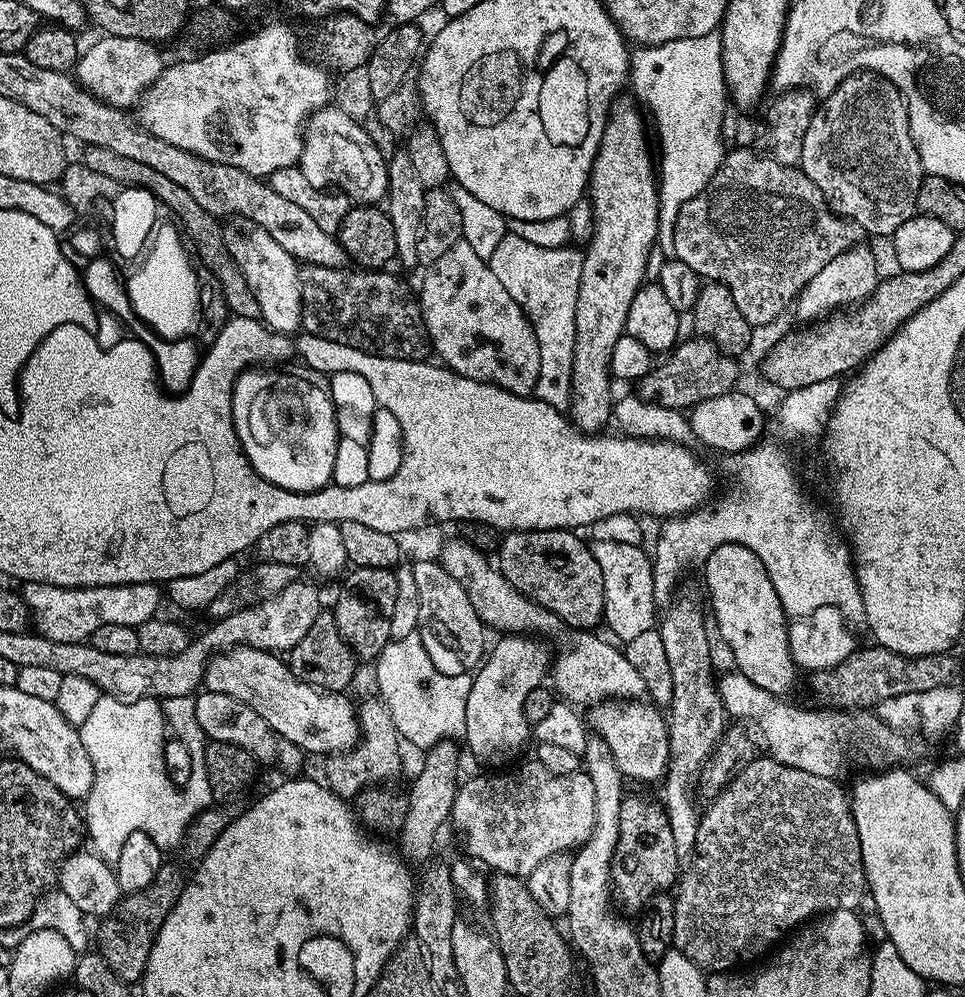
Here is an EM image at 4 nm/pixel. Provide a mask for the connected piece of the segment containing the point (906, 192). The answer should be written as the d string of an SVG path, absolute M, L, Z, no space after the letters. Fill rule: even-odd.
M853 72L847 76L810 118L798 165L828 200L837 216L865 228L872 236L891 237L902 222L917 215L918 186L926 173L914 138L910 134L910 118L904 95L879 72Z

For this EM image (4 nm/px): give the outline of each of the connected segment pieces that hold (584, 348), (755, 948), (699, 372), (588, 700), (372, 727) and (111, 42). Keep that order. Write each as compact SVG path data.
M624 94L612 105L608 121L594 158L592 177L588 180L587 199L592 201L594 210L594 230L591 240L587 241L584 261L582 262L582 282L578 282L578 306L574 314L576 337L572 351L572 399L570 419L581 432L596 434L604 423L614 416L614 377L610 371L614 346L620 336L625 335L626 314L630 314L630 302L638 294L641 284L645 283L644 272L649 271L648 257L653 255L657 243L658 210L660 209L660 190L658 187L658 168L654 163L654 152L648 149L650 128L646 123L641 105L631 95Z
M757 758L745 768L740 769L732 777L731 782L720 791L719 796L709 804L712 805L708 809L705 807L700 817L696 849L692 851L674 892L676 909L672 935L675 951L686 954L686 958L690 958L690 962L694 962L702 970L712 974L727 973L730 970L727 968L732 968L743 960L752 960L759 952L766 951L783 932L791 933L797 926L825 912L859 909L859 904L866 900L866 881L862 866L862 846L858 842L858 826L854 824L852 817L852 802L849 793L840 785L840 782L822 778L818 774L806 774L806 770L791 768L771 758Z
M703 338L691 339L681 339L661 368L659 365L638 381L638 395L643 400L667 408L690 410L695 404L706 402L706 398L727 396L737 387L736 379L740 376L740 368L736 364L739 363L718 346L714 346L714 342Z
M580 634L573 648L568 648L560 657L555 657L550 668L550 684L565 701L573 706L591 706L615 701L617 698L640 698L646 689L642 674L630 666L623 651L611 639L603 640L596 634Z
M373 698L358 704L360 718L360 743L351 752L341 752L327 757L324 768L323 783L336 796L354 798L363 788L373 784L395 781L400 772L400 747L402 741L396 733L394 722L390 718L390 710L386 710L383 700Z
M107 34L99 37L101 40L93 42L89 48L85 47L81 51L79 60L76 61L74 69L75 79L80 81L80 86L85 88L90 94L94 94L98 99L113 104L116 108L125 110L132 107L143 97L144 93L151 88L155 80L164 73L166 60L160 57L160 52L155 43L139 40L138 38L122 38L121 36L109 36Z

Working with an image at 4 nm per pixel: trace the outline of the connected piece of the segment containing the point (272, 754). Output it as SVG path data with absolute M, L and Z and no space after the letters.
M207 690L201 691L195 699L194 714L209 741L242 746L242 750L246 750L261 765L277 764L282 771L288 772L284 774L299 773L296 771L303 766L306 760L305 753L301 752L298 746L294 746L294 742L275 732L266 722L266 718L250 710L246 702L238 702L238 698L230 698L230 694L218 694Z

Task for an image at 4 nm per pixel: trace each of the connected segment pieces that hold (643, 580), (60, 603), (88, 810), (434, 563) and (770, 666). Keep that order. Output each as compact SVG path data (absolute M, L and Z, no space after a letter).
M595 540L591 543L592 553L598 562L602 573L604 596L604 624L617 641L628 643L634 641L639 635L651 632L658 622L658 605L654 598L654 576L651 555L641 545L624 542L602 542Z
M27 581L23 585L22 595L31 623L39 635L50 638L50 642L66 642L67 644L83 644L91 641L94 630L102 626L130 626L136 629L138 625L153 619L160 608L162 592L155 584L123 584L122 586L86 586L85 588L63 588L50 586L46 582Z
M100 695L90 713L90 718L79 727L82 746L90 754L94 766L94 786L82 804L82 819L87 839L92 840L91 847L97 856L109 862L115 862L122 854L126 838L135 832L145 832L161 850L181 847L189 824L199 813L188 804L180 804L180 791L166 774L164 769L164 745L166 743L166 723L161 701L142 698L134 702L119 700L113 696Z
M439 559L418 561L412 564L415 585L418 586L419 634L430 662L442 674L456 676L465 670L472 670L485 659L484 632L486 626L474 610L474 602L462 590L458 578L446 574Z
M718 544L716 549L710 554L710 558L704 565L702 565L702 573L704 572L704 580L708 583L708 592L712 595L712 612L710 608L710 616L714 621L714 628L720 631L720 636L724 639L726 647L732 651L732 660L734 663L735 671L742 673L746 678L750 678L750 682L754 682L754 686L758 686L762 690L772 692L775 696L783 697L784 692L788 692L796 684L796 675L798 675L798 669L794 661L792 661L792 655L790 654L790 642L788 641L788 626L790 623L789 613L785 612L782 602L778 598L778 594L774 591L774 582L770 582L770 574L766 574L766 566L762 566L762 562L758 562L758 554L754 554L754 550L750 550L746 546L741 544Z

